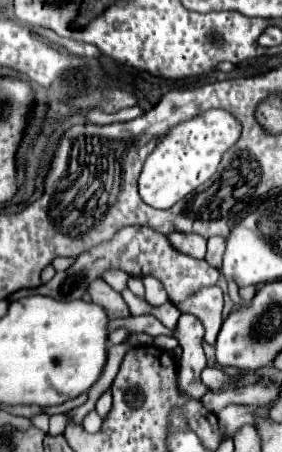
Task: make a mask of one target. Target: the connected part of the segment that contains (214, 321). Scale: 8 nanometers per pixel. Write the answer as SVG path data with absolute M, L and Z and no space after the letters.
M213 285L213 287L201 289L193 297L189 297L183 305L179 305L179 311L199 317L205 327L204 341L213 345L223 323L223 291L221 291L221 287Z

